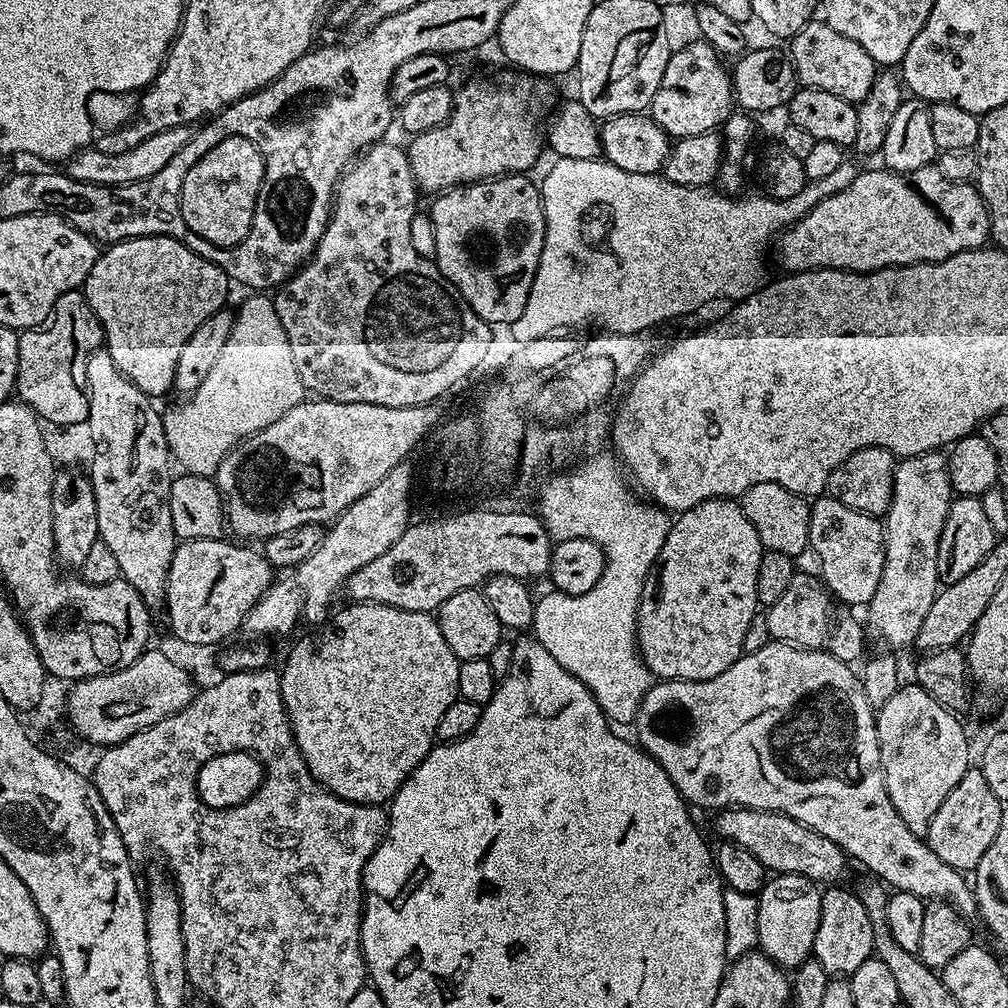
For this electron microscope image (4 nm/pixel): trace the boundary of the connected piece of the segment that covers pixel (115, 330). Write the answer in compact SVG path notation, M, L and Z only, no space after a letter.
M139 236L133 240L123 240L109 244L97 255L90 274L82 285L84 296L94 314L100 320L102 340L108 349L114 366L138 390L147 396L159 398L163 392L172 392L174 374L178 370L178 358L186 338L206 322L214 313L225 307L230 281L228 275L217 264L202 258L182 242L169 236Z

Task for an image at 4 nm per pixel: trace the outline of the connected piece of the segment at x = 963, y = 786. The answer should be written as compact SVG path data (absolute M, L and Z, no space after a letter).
M969 767L962 782L958 782L958 786L954 786L954 790L946 794L946 802L938 806L928 827L928 845L934 850L934 854L938 854L938 858L942 858L942 862L950 866L961 870L979 869L986 850L990 850L990 842L994 842L998 834L1001 811L1002 802L996 797L994 790L990 790L980 769Z

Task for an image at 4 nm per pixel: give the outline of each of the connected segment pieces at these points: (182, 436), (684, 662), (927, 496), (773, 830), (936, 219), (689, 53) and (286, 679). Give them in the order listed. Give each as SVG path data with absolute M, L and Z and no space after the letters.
M252 294L235 313L236 325L232 327L230 338L226 338L226 346L222 346L222 354L218 362L206 374L206 382L198 386L196 392L187 397L185 404L163 413L164 433L168 450L173 461L181 464L185 473L194 476L215 477L222 458L242 440L260 432L270 422L278 422L286 410L298 406L305 399L306 389L298 378L298 370L294 366L294 354L290 354L290 342L286 338L286 330L282 330L282 322L276 313L275 303L268 300L267 295Z
M732 498L707 500L690 510L679 513L671 521L666 542L660 551L659 561L654 569L654 579L649 578L644 582L644 596L640 600L640 612L636 616L636 643L640 659L650 669L653 677L660 680L705 680L722 674L722 670L730 667L744 652L744 639L750 622L758 615L758 601L756 599L756 579L758 578L758 562L764 555L765 549L760 544L758 530L750 526L750 518L746 518L739 503Z
M943 451L923 452L920 456L909 456L901 459L896 465L892 504L883 517L884 526L884 565L882 578L878 578L878 590L874 590L874 598L866 605L868 620L866 628L873 636L881 640L881 645L889 649L904 648L915 645L918 632L926 614L930 611L942 581L938 574L938 550L940 549L940 535L942 526L952 508L954 493L952 481L948 479L946 456Z
M736 808L719 813L720 832L731 843L742 846L762 862L766 870L783 870L799 876L840 876L844 872L845 853L822 834L802 826L786 814L753 812L751 808Z
M938 166L906 173L879 171L861 170L846 190L830 194L830 198L818 202L818 206L814 206L814 210L806 213L800 221L781 231L778 245L780 264L785 273L812 272L816 268L876 272L879 268L894 268L901 264L933 264L989 243L992 216L975 183L951 180Z
M703 38L684 48L677 48L666 62L666 74L650 105L653 122L669 137L693 136L717 131L734 111L732 73L724 69L722 56Z
M358 604L347 605L331 621L332 632L324 632L317 640L300 640L288 652L284 660L284 668L279 669L280 693L288 711L288 722L292 726L292 733L296 739L298 750L310 770L310 774L322 787L333 792L338 798L349 800L355 804L379 804L391 801L404 779L423 762L428 753L437 743L436 731L442 714L458 698L458 670L460 659L446 646L446 638L442 638L442 630L438 626L435 615L430 612L411 612L385 604Z

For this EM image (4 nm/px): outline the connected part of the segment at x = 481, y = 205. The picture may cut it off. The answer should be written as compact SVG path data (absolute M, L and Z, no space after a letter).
M509 174L498 176L490 180L482 180L475 184L465 184L459 188L449 188L446 192L441 192L435 197L436 200L430 209L432 225L434 226L434 242L436 243L436 255L434 257L436 265L440 267L440 272L456 287L462 294L462 298L482 318L486 323L493 326L511 326L526 310L526 298L530 294L530 286L534 282L534 274L538 270L538 262L542 258L542 246L544 245L544 235L546 234L546 218L544 217L544 200L540 196L540 189L535 183L528 181L529 177L524 174Z

